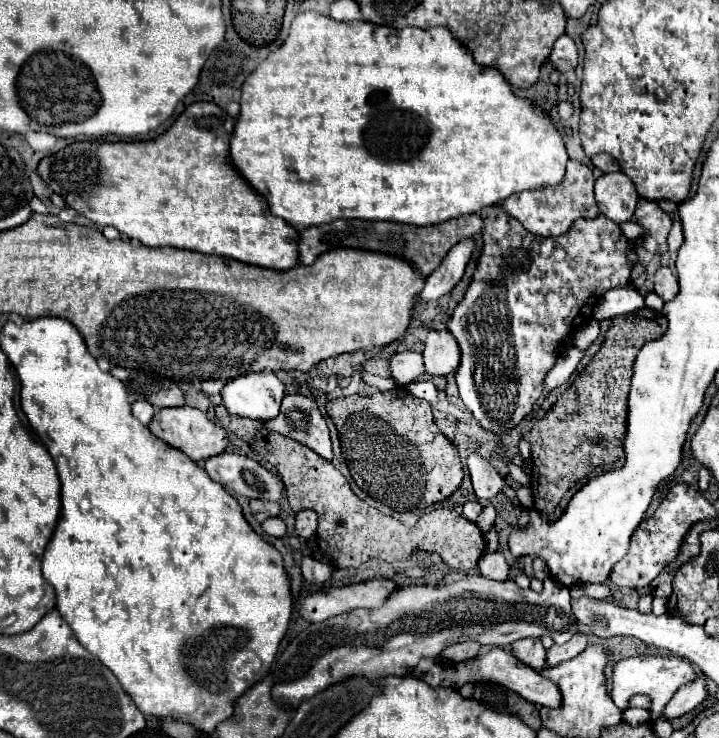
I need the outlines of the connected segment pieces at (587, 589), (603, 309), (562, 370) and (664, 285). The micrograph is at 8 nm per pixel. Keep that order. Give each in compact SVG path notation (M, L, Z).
M574 585L570 587L570 595L576 597L576 595L594 595L596 599L608 599L612 593L610 593L610 587L608 585Z
M632 281L612 291L606 291L594 307L594 319L604 321L622 313L632 313L644 307L644 297Z
M568 349L564 355L560 355L556 365L546 375L546 391L552 391L562 383L566 383L582 357L584 357L584 351L580 349Z
M660 267L655 273L654 291L663 299L664 303L672 300L679 291L677 277L668 267Z

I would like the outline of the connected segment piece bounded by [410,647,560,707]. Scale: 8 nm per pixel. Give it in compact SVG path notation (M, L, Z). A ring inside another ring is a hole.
M494 647L486 653L480 653L474 659L466 659L466 661L444 661L442 657L422 657L420 663L410 671L410 675L426 681L432 689L436 687L450 687L450 689L460 689L466 683L496 683L502 685L518 695L522 695L526 701L542 707L560 707L560 691L556 691L556 685L550 683L550 679L544 679L538 671L534 671L532 667L524 665L522 661L518 661L512 653L504 651L502 647Z

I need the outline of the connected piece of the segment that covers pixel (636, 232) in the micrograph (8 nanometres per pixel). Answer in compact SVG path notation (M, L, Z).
M626 221L626 223L622 223L622 225L620 225L620 231L622 231L622 235L624 235L628 241L632 241L632 243L636 243L636 241L642 237L642 229L638 227L636 221Z

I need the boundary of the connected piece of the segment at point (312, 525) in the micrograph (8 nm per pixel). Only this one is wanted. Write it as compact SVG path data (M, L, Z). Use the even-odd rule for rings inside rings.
M312 511L296 513L296 531L300 537L312 539L316 535L316 527L318 527L318 519Z

